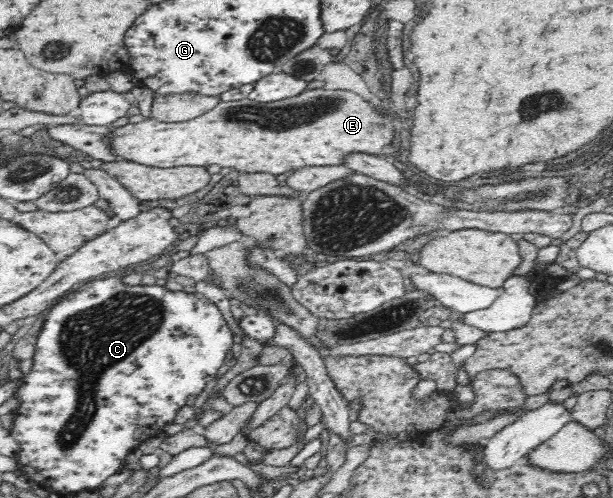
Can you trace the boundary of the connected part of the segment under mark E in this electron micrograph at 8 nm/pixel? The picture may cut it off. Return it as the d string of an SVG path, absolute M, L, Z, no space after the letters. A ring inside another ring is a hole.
M307 90L297 97L273 103L263 103L245 98L233 102L219 101L217 106L197 118L183 122L159 122L156 118L144 118L141 122L127 123L110 128L106 146L119 160L135 162L157 169L181 166L215 166L233 168L243 173L268 173L285 177L301 166L337 166L351 152L379 156L381 148L393 138L392 113L375 114L367 102L347 90Z

